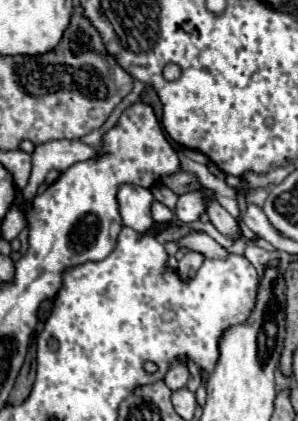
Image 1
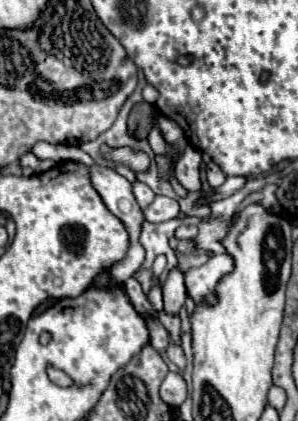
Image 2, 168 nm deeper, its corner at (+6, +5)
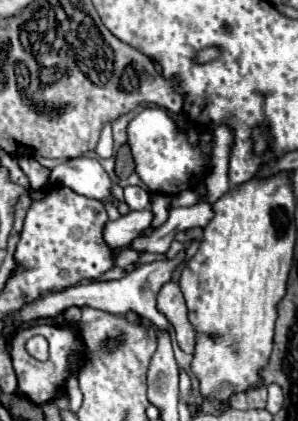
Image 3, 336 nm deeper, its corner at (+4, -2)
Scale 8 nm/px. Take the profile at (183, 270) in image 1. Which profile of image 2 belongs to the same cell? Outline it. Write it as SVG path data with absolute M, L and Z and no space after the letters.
M174 268L168 278L166 284L162 288L162 296L164 296L164 312L170 316L176 316L178 310L184 306L186 302L186 288L184 288L184 274Z

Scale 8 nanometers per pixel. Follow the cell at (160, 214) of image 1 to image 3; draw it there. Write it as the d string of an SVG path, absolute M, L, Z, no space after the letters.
M124 187L124 201L130 205L130 209L134 211L142 211L146 207L150 207L150 193L142 187Z

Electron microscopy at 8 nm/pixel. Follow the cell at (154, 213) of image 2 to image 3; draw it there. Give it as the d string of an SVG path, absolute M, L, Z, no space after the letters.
M150 209L130 211L128 215L116 221L108 221L104 229L104 239L112 249L120 249L120 247L126 247L132 239L140 237L146 229L150 229L150 225L152 225Z

